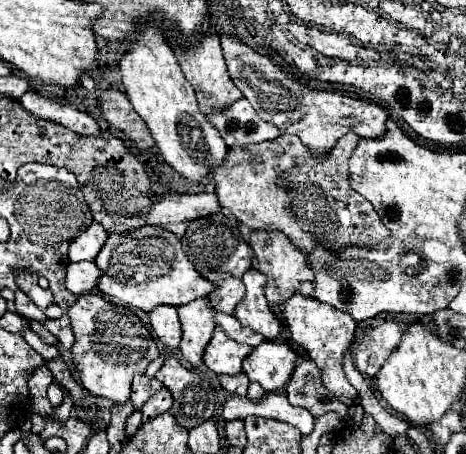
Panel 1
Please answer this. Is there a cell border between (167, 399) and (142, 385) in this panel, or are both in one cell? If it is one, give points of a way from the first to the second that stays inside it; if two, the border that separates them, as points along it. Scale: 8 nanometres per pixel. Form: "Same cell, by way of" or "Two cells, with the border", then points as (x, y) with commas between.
Two cells, with the border (140, 410), (141, 406), (146, 404), (147, 400), (157, 390), (161, 390), (164, 387)

